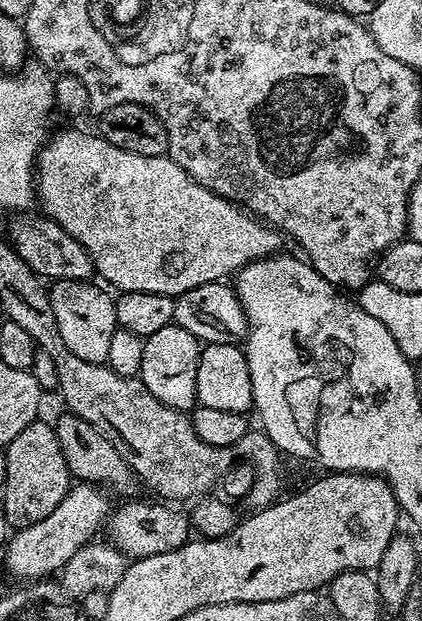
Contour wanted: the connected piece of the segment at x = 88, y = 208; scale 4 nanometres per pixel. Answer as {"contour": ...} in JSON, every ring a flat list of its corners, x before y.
{"contour":[[67,129,64,133,58,133,56,132,39,152,37,162,38,204,40,206,43,204,44,210,42,209,42,212,50,220,56,221,66,233,73,235,73,239,77,239,77,243,81,243,81,247,85,247,85,251,89,251,89,255,95,264,96,274,100,278,103,276,108,281,106,284,112,290,119,293,145,291,146,293,156,293,157,295,176,298,180,293,189,291,193,287,201,287,210,281,223,281,230,278,238,273,240,269,244,269,250,261,272,256,284,248,284,238,278,229,268,225,266,221,260,221,258,217,248,213,243,206,237,205,216,193,210,193,205,187,201,187,178,163,171,160,170,156,146,157,145,155,133,155,133,151,121,151,121,147,113,147,113,143,109,143,95,131,82,133,79,129]]}

